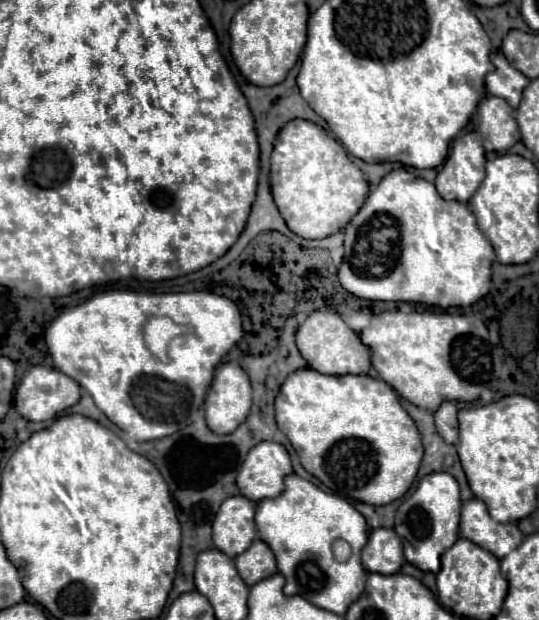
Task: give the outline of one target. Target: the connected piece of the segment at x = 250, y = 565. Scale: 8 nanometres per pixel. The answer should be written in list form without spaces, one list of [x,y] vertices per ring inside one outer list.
[[[256,539],[242,555],[234,559],[234,563],[248,587],[256,585],[260,579],[266,579],[268,575],[278,573],[272,549],[262,539]]]

